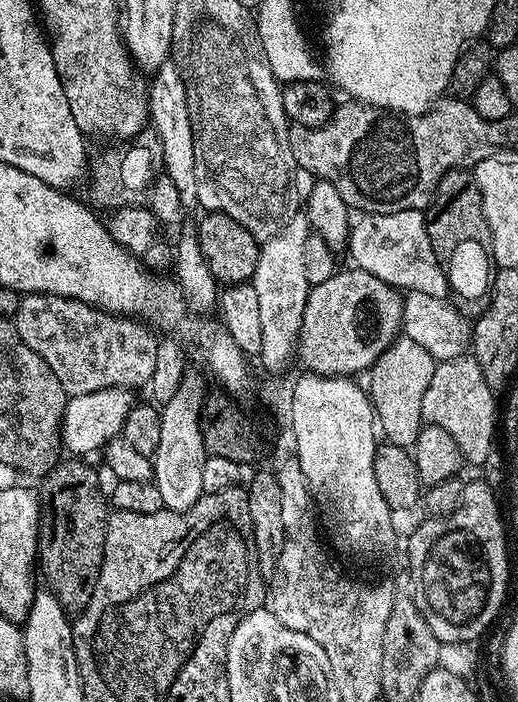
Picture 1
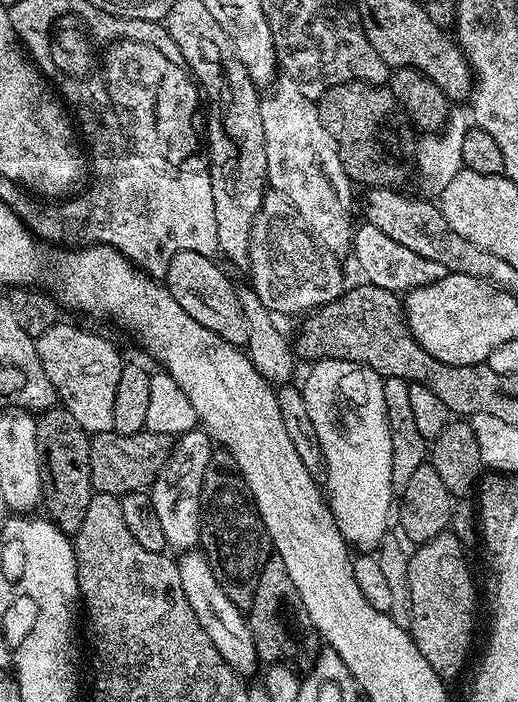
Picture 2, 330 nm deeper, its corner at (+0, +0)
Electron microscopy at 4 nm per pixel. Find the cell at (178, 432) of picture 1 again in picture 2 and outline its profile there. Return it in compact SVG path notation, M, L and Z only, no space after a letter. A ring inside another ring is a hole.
M189 550L179 557L178 560L181 578L181 590L185 592L186 599L193 607L194 614L197 615L198 622L212 642L214 647L222 654L222 658L240 674L252 672L258 665L256 647L252 631L248 625L248 617L222 590L218 578L214 578L212 567L208 557L200 550Z

